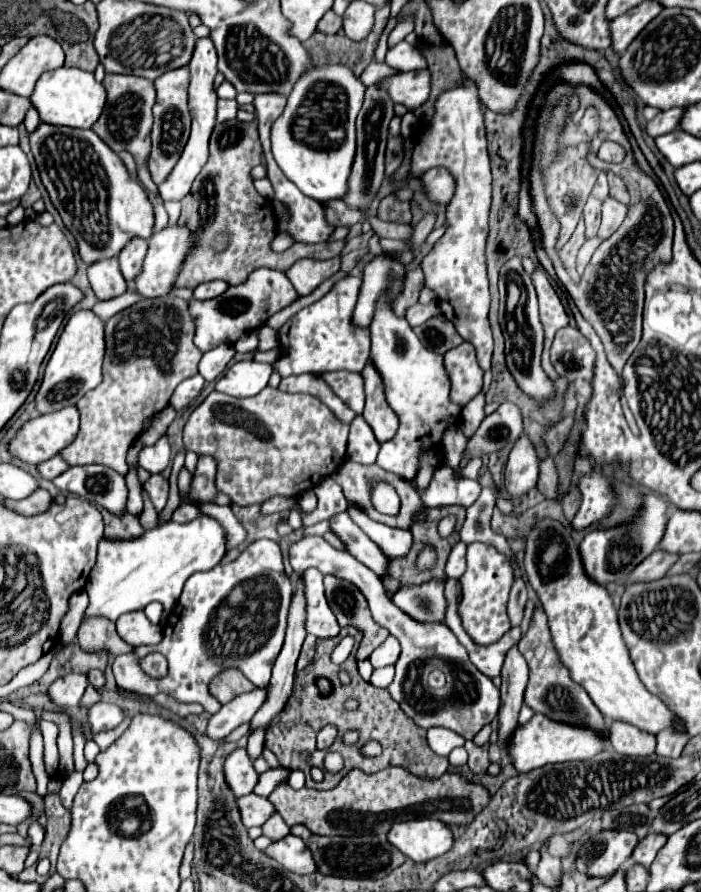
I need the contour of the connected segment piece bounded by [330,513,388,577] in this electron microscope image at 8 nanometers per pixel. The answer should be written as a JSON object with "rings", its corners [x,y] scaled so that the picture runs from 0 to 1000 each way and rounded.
{"rings":[[[485,575],[485,577],[474,580],[471,589],[474,589],[471,593],[494,611],[496,620],[502,620],[514,631],[519,631],[525,638],[531,638],[539,647],[548,647],[551,636],[553,636],[553,627],[548,624],[542,613],[534,607],[528,607],[525,600],[511,589],[502,586],[496,575]]]}

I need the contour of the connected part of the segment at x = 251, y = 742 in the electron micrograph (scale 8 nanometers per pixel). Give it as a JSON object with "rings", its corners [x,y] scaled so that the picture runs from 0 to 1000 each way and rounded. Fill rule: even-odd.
{"rings":[[[368,817],[354,826],[354,849],[357,849],[357,853],[365,853],[371,849],[374,837],[377,837],[377,817]]]}

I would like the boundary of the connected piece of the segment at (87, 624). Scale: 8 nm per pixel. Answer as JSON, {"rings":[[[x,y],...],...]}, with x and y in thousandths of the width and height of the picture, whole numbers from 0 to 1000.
{"rings":[[[134,692],[131,696],[120,696],[111,705],[111,723],[120,732],[154,732],[154,734],[177,734],[191,732],[191,725],[177,721],[160,696],[143,696],[143,692]]]}

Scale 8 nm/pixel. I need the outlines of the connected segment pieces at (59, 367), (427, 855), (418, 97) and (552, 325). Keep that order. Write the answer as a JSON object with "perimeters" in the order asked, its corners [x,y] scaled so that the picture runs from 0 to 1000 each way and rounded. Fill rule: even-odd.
{"perimeters":[[[[108,349],[83,385],[77,396],[71,398],[63,416],[63,425],[49,445],[51,461],[66,465],[86,461],[97,454],[108,454],[114,445],[120,445],[128,436],[134,436],[146,427],[146,402],[148,402],[148,362],[131,349]]],[[[593,918],[559,925],[553,943],[593,967],[613,965],[645,952],[645,929],[622,918]]],[[[582,80],[548,86],[539,91],[539,98],[553,104],[562,115],[573,115],[582,124],[596,122],[613,109],[613,80]]],[[[767,297],[762,308],[759,308],[759,315],[762,315],[762,322],[765,322],[765,328],[767,328],[767,337],[770,337],[770,360],[776,364],[776,371],[779,371],[779,387],[785,387],[790,373],[802,367],[810,364],[810,351],[782,311],[782,306]]]]}

